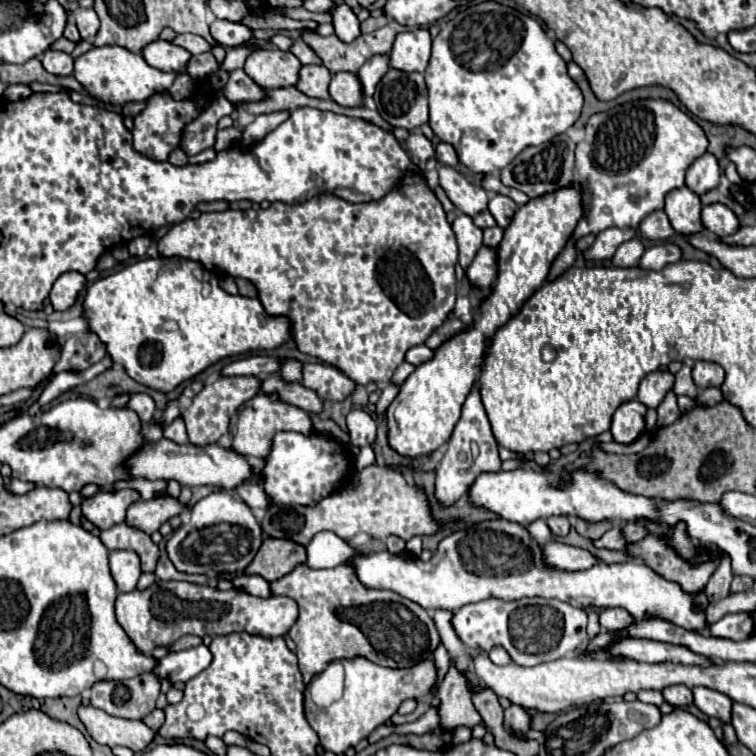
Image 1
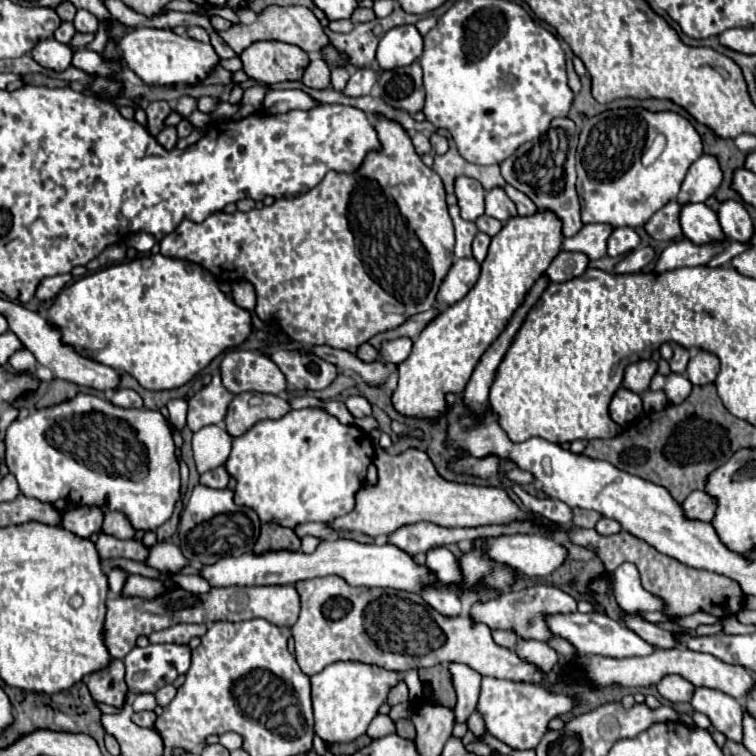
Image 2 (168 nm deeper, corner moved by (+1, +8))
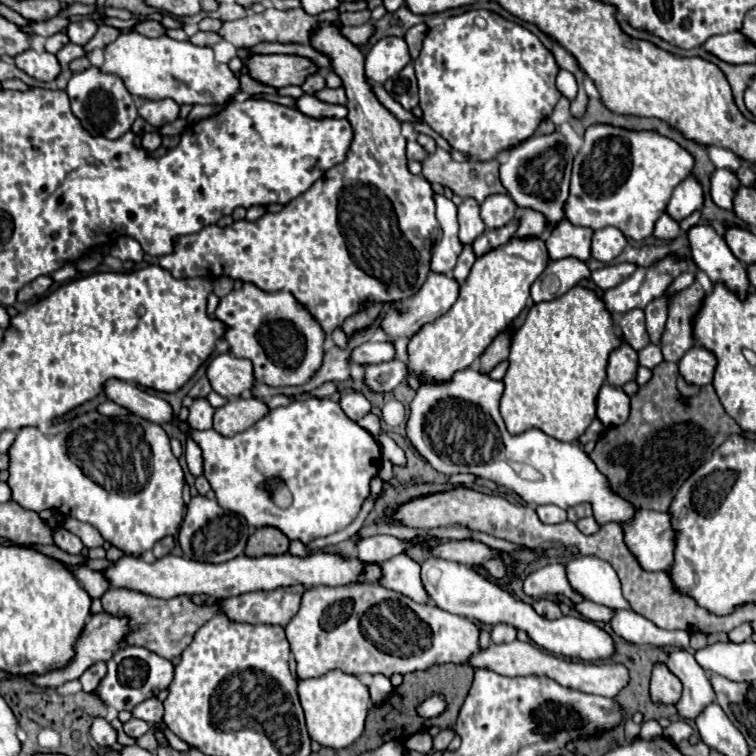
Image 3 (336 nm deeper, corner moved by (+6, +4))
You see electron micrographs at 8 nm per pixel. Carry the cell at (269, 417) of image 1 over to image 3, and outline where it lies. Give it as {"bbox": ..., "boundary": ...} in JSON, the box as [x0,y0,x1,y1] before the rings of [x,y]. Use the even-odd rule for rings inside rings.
{"bbox":[214,395,268,437],"boundary":[[[250,395],[236,397],[214,411],[214,429],[224,437],[232,437],[252,427],[264,413],[268,413],[268,407],[260,399]]]}

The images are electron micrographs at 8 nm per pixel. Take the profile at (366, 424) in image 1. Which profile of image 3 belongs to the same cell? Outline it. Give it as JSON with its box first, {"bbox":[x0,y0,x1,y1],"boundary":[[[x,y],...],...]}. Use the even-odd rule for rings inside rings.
{"bbox":[340,391,370,421],"boundary":[[[348,391],[348,393],[342,395],[340,407],[344,409],[344,413],[346,413],[352,421],[362,419],[362,417],[370,411],[368,399],[366,399],[362,393],[354,393],[354,391]]]}

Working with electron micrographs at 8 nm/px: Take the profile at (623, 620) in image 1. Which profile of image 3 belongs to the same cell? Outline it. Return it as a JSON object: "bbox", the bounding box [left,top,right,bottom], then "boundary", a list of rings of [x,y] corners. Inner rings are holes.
{"bbox":[666,649,714,719],"boundary":[[[684,649],[672,651],[666,665],[684,685],[682,697],[676,703],[678,715],[684,719],[696,719],[714,701],[712,685],[706,677],[706,671],[696,663],[694,655]]]}

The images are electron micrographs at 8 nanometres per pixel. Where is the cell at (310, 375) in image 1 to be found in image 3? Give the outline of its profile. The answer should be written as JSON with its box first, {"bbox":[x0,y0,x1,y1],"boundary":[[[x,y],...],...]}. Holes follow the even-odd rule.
{"bbox":[212,283,326,387],"boundary":[[[244,283],[240,289],[220,297],[212,317],[226,325],[224,339],[230,345],[230,353],[252,361],[256,381],[272,387],[304,385],[322,363],[326,333],[288,289],[266,293],[254,283]]]}

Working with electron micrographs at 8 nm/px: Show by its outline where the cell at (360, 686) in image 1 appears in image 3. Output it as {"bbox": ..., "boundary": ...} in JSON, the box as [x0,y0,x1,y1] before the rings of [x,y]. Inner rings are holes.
{"bbox":[298,671,370,749],"boundary":[[[332,671],[316,679],[300,679],[298,697],[304,709],[308,733],[322,747],[344,749],[362,735],[366,713],[370,709],[370,695],[368,695],[368,687],[362,685],[358,677]]]}

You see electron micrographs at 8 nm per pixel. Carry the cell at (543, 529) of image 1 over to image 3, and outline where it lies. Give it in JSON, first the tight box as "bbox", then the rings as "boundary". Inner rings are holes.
{"bbox":[356,535,408,563],"boundary":[[[374,535],[362,539],[356,547],[358,547],[358,559],[372,563],[372,561],[386,561],[388,557],[404,553],[408,549],[408,543],[392,535]]]}

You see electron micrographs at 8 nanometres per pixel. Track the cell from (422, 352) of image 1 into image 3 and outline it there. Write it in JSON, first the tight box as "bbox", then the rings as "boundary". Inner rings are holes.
{"bbox":[350,331,394,365],"boundary":[[[380,331],[378,337],[368,337],[364,345],[352,349],[350,353],[350,365],[372,365],[372,363],[384,363],[394,357],[394,345],[386,343],[386,336]]]}

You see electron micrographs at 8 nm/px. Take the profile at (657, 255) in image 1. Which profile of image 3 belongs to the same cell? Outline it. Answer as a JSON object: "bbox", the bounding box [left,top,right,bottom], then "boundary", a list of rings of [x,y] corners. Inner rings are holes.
{"bbox":[590,263,636,291],"boundary":[[[620,263],[620,265],[606,265],[600,269],[594,269],[590,273],[590,279],[594,281],[596,287],[600,287],[602,291],[616,287],[620,281],[624,281],[626,277],[630,277],[636,271],[636,265],[632,263]]]}

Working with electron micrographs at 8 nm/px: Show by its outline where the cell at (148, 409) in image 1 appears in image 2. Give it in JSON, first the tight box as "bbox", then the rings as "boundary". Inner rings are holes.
{"bbox":[111,389,143,407],"boundary":[[[119,389],[113,397],[111,403],[119,405],[119,407],[143,407],[143,399],[137,391],[133,389]]]}

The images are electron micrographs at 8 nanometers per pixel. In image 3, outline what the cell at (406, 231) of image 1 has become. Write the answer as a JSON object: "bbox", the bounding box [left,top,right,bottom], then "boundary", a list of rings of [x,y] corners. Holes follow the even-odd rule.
{"bbox":[158,23,436,333],"boundary":[[[324,23],[324,25],[318,25],[312,33],[310,33],[310,45],[326,55],[330,59],[330,65],[332,65],[332,71],[342,79],[344,83],[344,89],[346,89],[346,97],[348,97],[348,121],[352,125],[352,131],[354,131],[354,137],[352,137],[352,143],[348,147],[348,153],[346,153],[346,159],[338,165],[334,165],[332,169],[328,169],[328,173],[324,177],[320,177],[320,181],[316,181],[306,193],[302,193],[300,197],[292,199],[280,213],[266,213],[262,215],[258,221],[250,223],[246,219],[242,221],[236,221],[232,223],[230,227],[224,227],[220,229],[218,225],[208,225],[204,227],[202,231],[198,233],[192,233],[192,235],[186,235],[186,237],[178,237],[176,239],[176,249],[172,255],[164,255],[158,259],[158,265],[166,271],[170,271],[176,279],[188,279],[188,277],[206,277],[206,275],[214,275],[214,277],[220,277],[222,273],[224,276],[232,277],[232,279],[242,279],[242,281],[252,281],[256,283],[260,289],[264,291],[276,291],[276,289],[290,289],[294,293],[294,297],[320,321],[322,329],[326,333],[332,333],[334,327],[342,325],[346,317],[358,313],[366,303],[384,303],[384,301],[398,301],[398,299],[404,299],[404,297],[410,297],[412,293],[416,293],[416,289],[420,289],[420,285],[426,281],[430,269],[428,269],[428,249],[430,249],[430,241],[436,237],[436,231],[430,223],[436,223],[436,205],[432,201],[432,187],[428,181],[424,181],[424,177],[420,175],[412,175],[408,173],[408,167],[406,167],[406,139],[402,137],[400,133],[400,121],[378,101],[378,97],[374,95],[372,91],[372,85],[368,83],[366,75],[364,75],[364,55],[362,51],[352,45],[342,33],[340,33],[340,27],[336,27],[334,23]]]}

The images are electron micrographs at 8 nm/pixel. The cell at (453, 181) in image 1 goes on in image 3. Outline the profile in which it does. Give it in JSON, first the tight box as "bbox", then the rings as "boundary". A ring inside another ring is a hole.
{"bbox":[458,199,486,245],"boundary":[[[464,199],[462,205],[458,207],[458,223],[462,245],[472,245],[472,241],[486,229],[480,219],[480,205],[472,199]]]}

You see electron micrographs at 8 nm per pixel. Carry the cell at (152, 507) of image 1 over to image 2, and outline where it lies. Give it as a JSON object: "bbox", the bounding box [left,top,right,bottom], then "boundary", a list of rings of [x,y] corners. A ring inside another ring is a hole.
{"bbox":[101,511,135,539],"boundary":[[[109,511],[105,515],[101,531],[103,533],[113,533],[115,537],[121,537],[121,539],[131,539],[135,535],[135,529],[133,529],[131,521],[121,511]]]}

